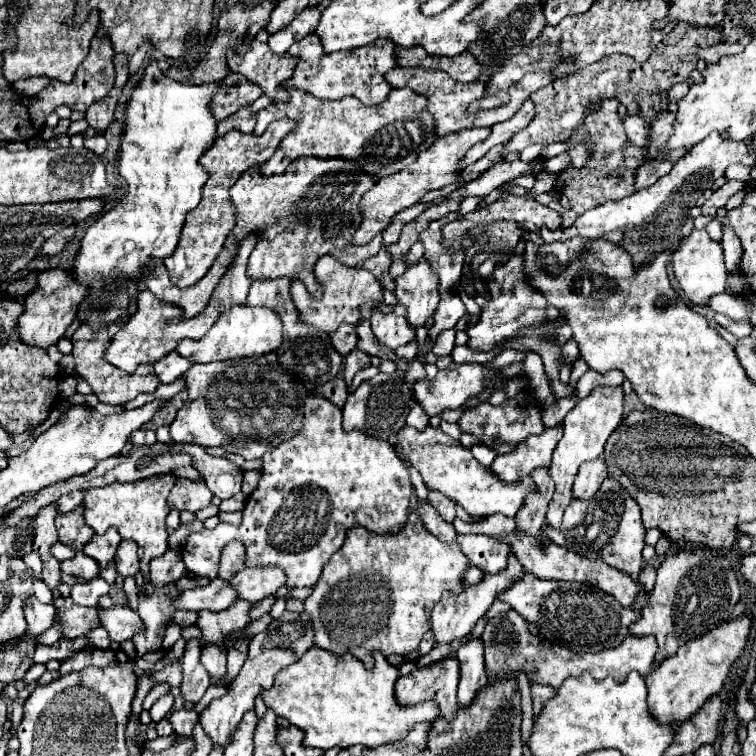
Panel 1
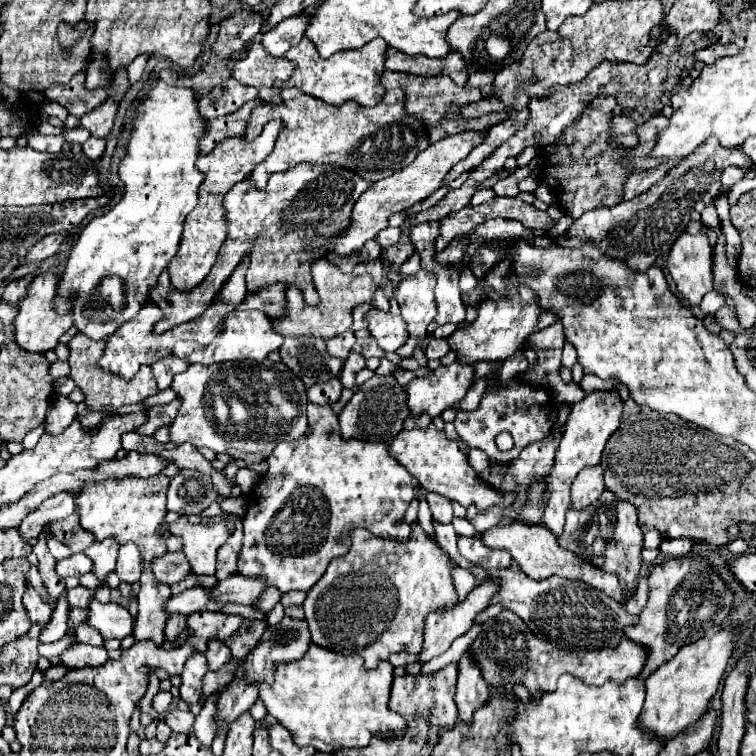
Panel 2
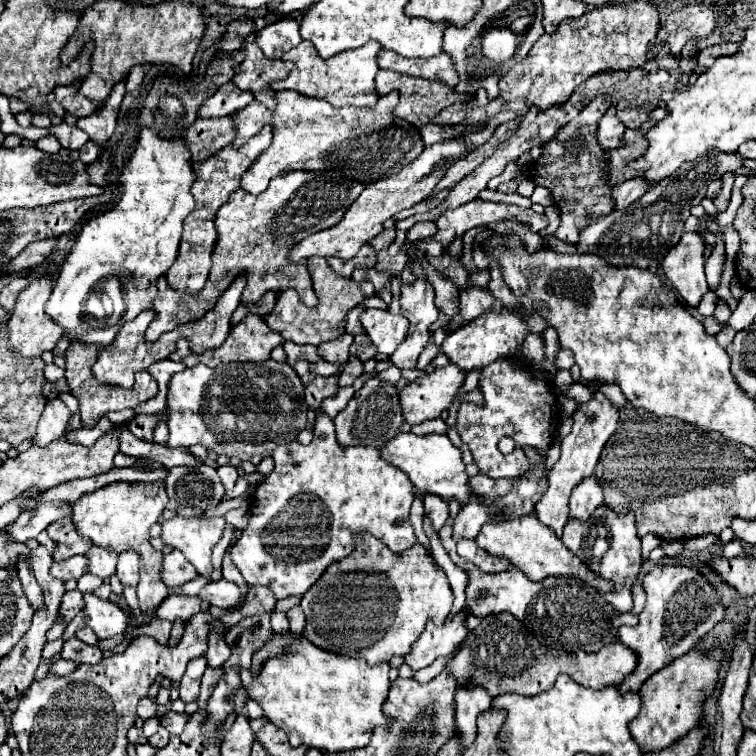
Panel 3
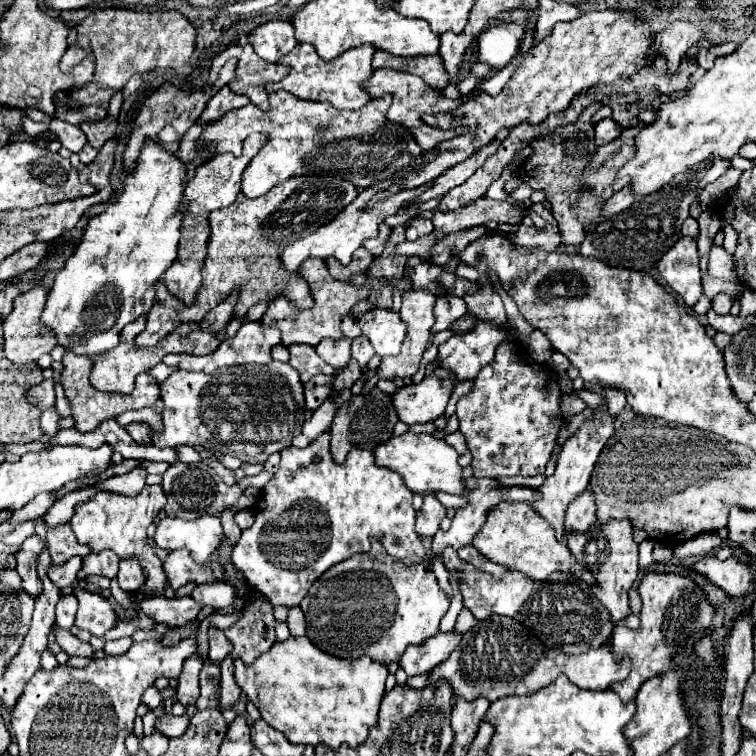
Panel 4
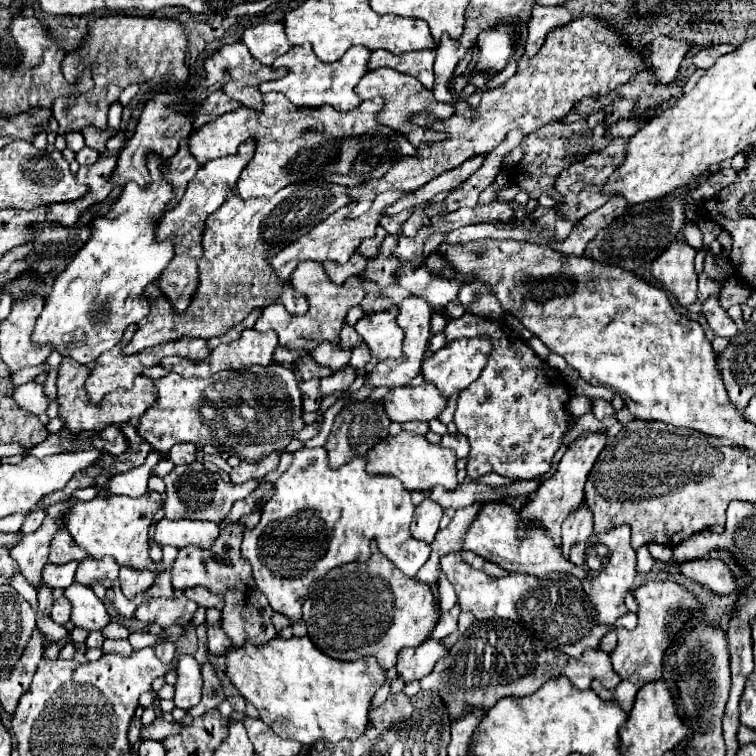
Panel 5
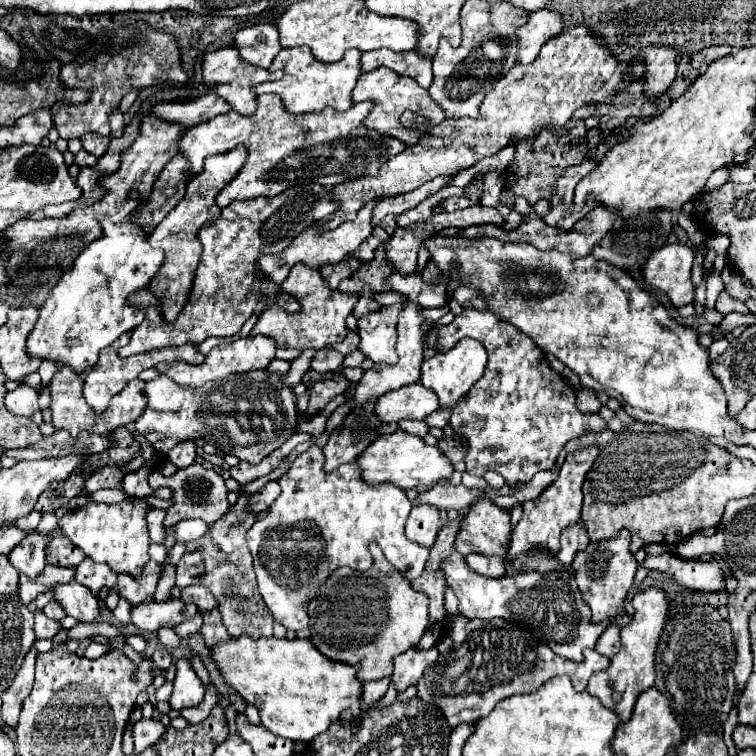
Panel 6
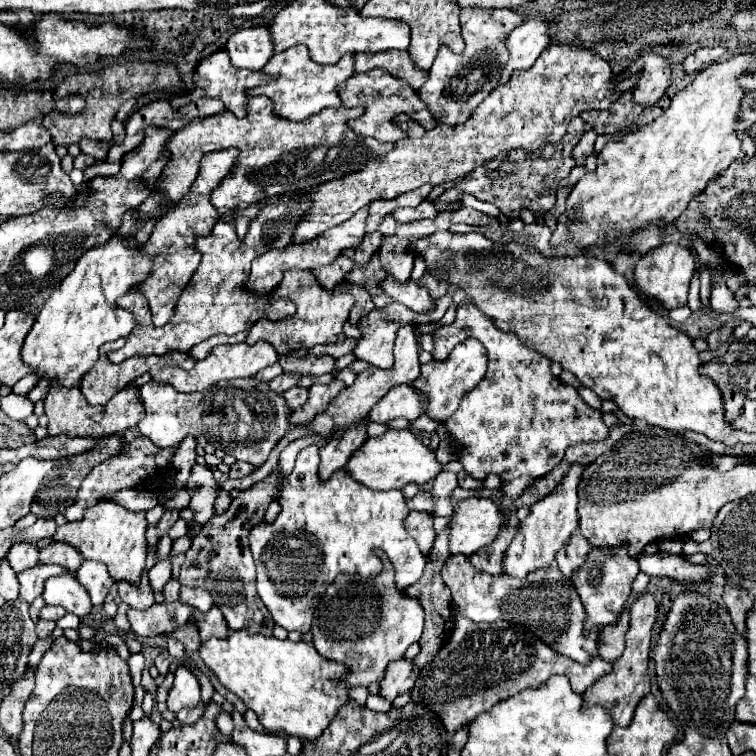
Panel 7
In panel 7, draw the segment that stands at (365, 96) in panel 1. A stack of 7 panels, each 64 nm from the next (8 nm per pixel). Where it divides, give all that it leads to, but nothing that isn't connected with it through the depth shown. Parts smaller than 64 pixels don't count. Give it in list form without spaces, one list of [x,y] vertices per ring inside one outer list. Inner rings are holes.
[[[292,46],[280,54],[274,54],[272,60],[264,66],[264,72],[270,76],[278,74],[278,78],[264,86],[256,86],[256,88],[248,90],[248,94],[250,96],[264,94],[264,96],[272,98],[274,110],[278,116],[284,116],[290,120],[304,120],[304,118],[320,112],[322,108],[328,108],[328,106],[340,108],[342,106],[342,100],[338,96],[338,86],[344,84],[354,74],[354,54],[344,54],[332,66],[320,66],[310,58],[308,48]]]

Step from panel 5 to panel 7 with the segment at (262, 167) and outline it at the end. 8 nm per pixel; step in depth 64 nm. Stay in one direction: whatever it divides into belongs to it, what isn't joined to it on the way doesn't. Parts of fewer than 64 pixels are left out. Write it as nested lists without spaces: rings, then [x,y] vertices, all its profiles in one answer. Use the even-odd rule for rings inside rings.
[[[252,96],[248,102],[248,116],[236,118],[232,112],[220,112],[216,116],[208,116],[202,120],[194,120],[188,124],[188,128],[182,128],[172,136],[172,164],[166,164],[164,176],[158,180],[158,186],[170,196],[170,206],[178,204],[178,200],[188,192],[188,188],[194,182],[194,176],[198,176],[200,160],[204,152],[216,152],[226,148],[238,148],[238,164],[228,174],[216,192],[212,192],[212,204],[220,214],[238,208],[238,206],[250,206],[258,204],[268,198],[280,196],[288,190],[304,190],[314,188],[316,184],[326,184],[328,180],[348,176],[362,166],[366,166],[368,160],[374,156],[380,158],[382,154],[388,154],[394,144],[386,142],[380,144],[374,138],[364,138],[356,134],[350,128],[350,120],[356,120],[364,116],[364,108],[328,108],[314,116],[308,116],[302,122],[294,122],[288,118],[282,118],[274,112],[274,102],[268,96]],[[330,154],[338,158],[338,162],[322,162],[322,156],[328,160]]]

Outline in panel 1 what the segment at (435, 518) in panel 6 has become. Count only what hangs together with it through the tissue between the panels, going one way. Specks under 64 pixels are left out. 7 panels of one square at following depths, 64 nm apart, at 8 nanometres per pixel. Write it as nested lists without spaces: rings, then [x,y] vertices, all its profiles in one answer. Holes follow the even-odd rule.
[[[430,490],[430,492],[428,492],[428,500],[430,500],[432,504],[436,504],[440,516],[442,516],[446,522],[452,522],[452,520],[456,518],[456,504],[454,504],[448,496],[444,496],[442,492]]]

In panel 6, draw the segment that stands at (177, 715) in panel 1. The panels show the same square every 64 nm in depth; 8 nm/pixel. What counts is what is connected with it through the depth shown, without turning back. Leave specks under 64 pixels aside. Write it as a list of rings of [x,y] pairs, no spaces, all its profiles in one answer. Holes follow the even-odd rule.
[[[138,720],[132,728],[134,734],[134,750],[136,754],[144,750],[144,746],[152,746],[156,744],[164,734],[166,734],[166,726],[160,720]]]

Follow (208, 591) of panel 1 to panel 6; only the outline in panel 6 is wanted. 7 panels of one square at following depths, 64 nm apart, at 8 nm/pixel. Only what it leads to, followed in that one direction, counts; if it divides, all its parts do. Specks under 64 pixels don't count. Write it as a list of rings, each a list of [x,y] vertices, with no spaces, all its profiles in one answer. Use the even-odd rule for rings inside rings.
[[[176,598],[164,602],[142,602],[132,608],[132,624],[142,632],[156,632],[158,628],[174,628],[176,624],[192,618],[198,612],[196,604],[186,604]]]

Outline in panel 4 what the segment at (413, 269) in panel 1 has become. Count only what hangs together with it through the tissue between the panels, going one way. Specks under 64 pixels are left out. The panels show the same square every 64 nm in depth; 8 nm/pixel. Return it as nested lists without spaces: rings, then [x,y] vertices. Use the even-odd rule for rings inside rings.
[[[412,288],[412,290],[402,292],[400,318],[408,324],[408,334],[406,334],[406,340],[404,340],[402,350],[400,350],[398,356],[384,356],[382,358],[382,364],[380,364],[380,370],[378,370],[380,378],[394,378],[394,376],[404,378],[404,376],[414,376],[418,372],[422,354],[430,344],[430,328],[436,322],[434,302],[436,302],[436,296],[430,290],[424,290],[424,288]]]

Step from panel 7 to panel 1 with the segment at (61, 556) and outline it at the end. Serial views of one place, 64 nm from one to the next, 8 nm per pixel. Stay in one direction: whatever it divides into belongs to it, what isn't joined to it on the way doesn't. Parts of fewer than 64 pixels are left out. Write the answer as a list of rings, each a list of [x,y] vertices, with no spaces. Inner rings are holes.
[[[80,504],[72,512],[66,512],[56,518],[56,528],[60,542],[72,550],[82,550],[84,544],[94,536],[94,530],[84,520],[84,506]]]

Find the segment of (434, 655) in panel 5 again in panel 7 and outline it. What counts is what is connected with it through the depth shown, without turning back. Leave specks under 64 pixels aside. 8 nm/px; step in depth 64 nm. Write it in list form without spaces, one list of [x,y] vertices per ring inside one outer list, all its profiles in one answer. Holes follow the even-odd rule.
[[[406,658],[394,660],[392,664],[388,664],[388,672],[380,682],[382,696],[388,700],[394,700],[398,694],[412,690],[418,674],[420,674],[420,668],[414,664],[414,660],[406,660]]]

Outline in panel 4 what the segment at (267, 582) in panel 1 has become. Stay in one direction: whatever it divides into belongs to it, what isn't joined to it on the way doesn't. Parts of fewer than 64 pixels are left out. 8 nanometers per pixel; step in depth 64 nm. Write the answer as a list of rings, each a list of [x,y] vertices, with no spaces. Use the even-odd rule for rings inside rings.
[[[208,582],[208,584],[198,584],[196,590],[192,592],[194,600],[200,604],[208,604],[216,610],[224,610],[234,604],[236,592],[228,582]]]

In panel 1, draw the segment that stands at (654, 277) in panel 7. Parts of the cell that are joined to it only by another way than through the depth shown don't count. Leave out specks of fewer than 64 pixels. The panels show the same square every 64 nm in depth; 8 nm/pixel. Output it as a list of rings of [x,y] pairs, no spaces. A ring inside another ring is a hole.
[[[694,230],[688,238],[682,240],[680,248],[672,254],[674,276],[678,280],[680,290],[684,290],[686,298],[692,304],[706,304],[712,296],[726,292],[726,266],[724,266],[724,252],[722,244],[712,240],[706,230]]]

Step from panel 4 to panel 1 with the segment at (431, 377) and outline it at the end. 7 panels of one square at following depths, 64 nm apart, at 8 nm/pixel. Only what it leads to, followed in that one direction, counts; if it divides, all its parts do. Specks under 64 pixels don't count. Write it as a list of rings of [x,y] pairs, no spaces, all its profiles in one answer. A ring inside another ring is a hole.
[[[478,362],[450,364],[446,370],[440,370],[436,374],[436,378],[432,378],[432,380],[428,380],[428,378],[418,380],[414,384],[414,398],[426,410],[428,416],[434,416],[434,414],[444,412],[446,408],[460,408],[468,398],[478,396],[486,388],[494,388],[494,390],[504,392],[508,380],[502,378],[502,372],[504,372],[502,368],[488,368],[486,364],[478,364]]]

